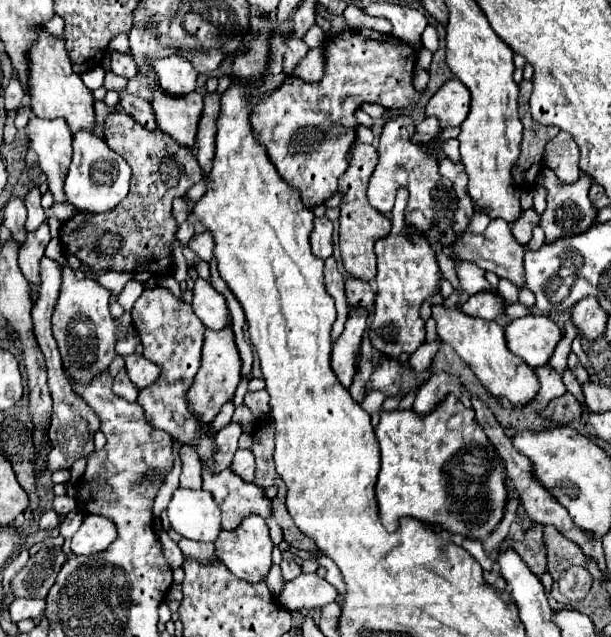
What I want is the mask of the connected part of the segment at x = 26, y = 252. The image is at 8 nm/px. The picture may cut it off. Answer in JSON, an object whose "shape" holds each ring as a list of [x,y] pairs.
{"shape":[[[44,222],[37,230],[28,232],[28,237],[26,237],[26,241],[18,253],[18,265],[20,265],[22,273],[28,279],[30,287],[36,289],[34,293],[30,293],[32,303],[36,303],[40,297],[40,285],[42,285],[42,281],[40,281],[40,259],[44,257],[46,245],[50,243],[50,240],[50,230],[48,224]]]}

